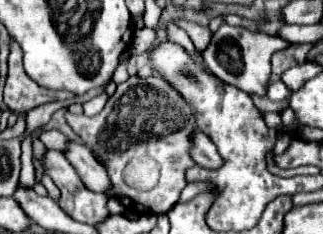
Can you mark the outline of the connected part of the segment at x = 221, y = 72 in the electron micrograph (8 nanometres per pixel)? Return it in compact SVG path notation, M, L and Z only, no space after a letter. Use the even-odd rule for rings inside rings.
M222 25L216 33L212 43L208 45L208 49L202 53L206 67L224 83L238 87L240 91L248 93L248 95L258 95L258 97L266 97L268 91L268 83L270 83L270 75L272 75L272 65L270 65L270 57L276 51L282 51L291 44L284 39L280 39L278 35L268 35L268 33L256 33L256 31L248 31L248 29L238 29L238 27L230 27L230 25Z

